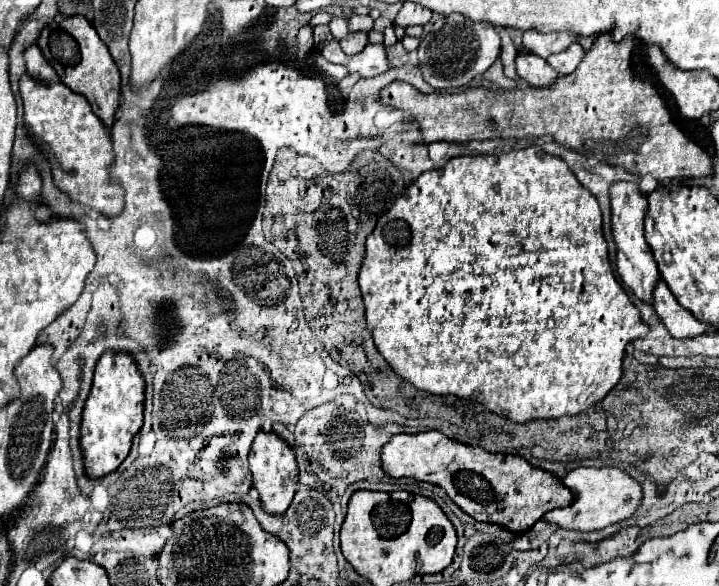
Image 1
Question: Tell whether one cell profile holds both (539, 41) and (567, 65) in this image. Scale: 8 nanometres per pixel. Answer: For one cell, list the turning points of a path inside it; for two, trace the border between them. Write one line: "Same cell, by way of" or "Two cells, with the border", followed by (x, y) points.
Two cells, with the border (547, 59), (552, 54), (562, 52), (562, 50), (568, 48), (570, 44), (573, 44), (575, 41), (577, 41)

